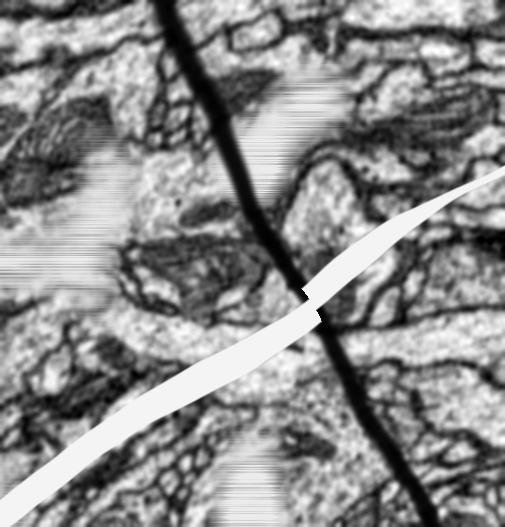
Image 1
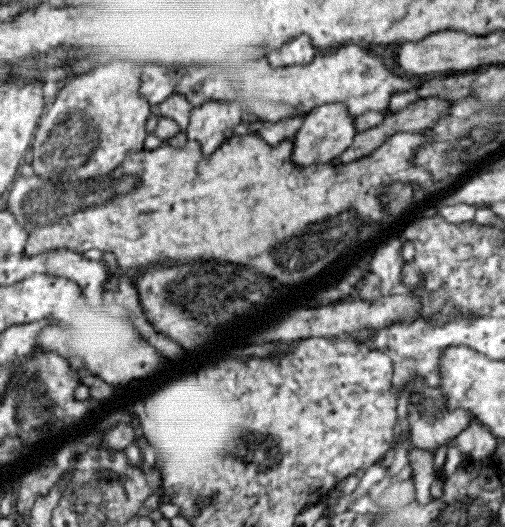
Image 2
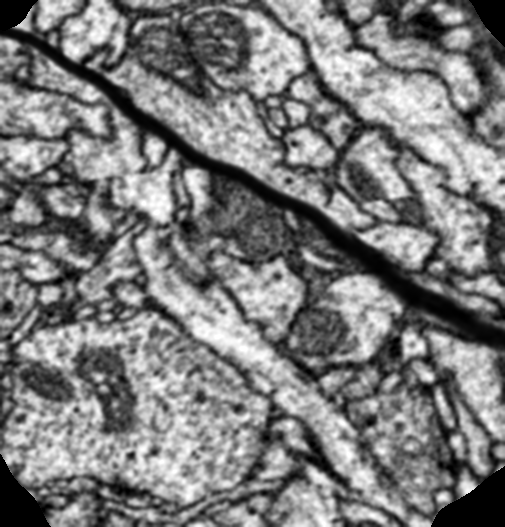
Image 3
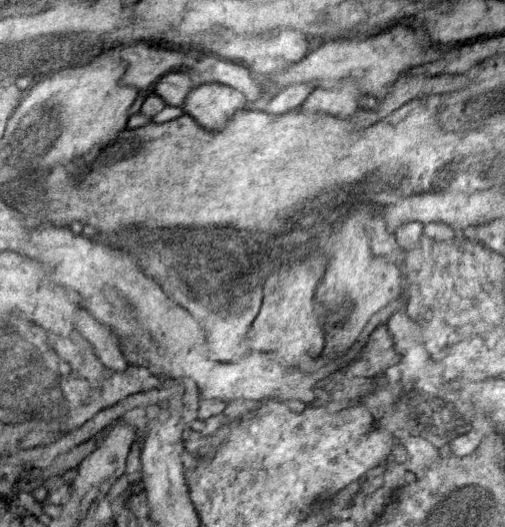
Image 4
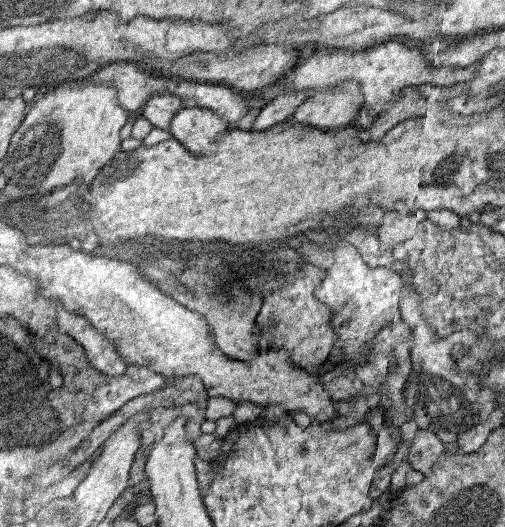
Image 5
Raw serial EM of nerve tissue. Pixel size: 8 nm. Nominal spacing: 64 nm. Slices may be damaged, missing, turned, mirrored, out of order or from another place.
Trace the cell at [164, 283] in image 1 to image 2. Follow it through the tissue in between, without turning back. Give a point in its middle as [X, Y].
[218, 315]

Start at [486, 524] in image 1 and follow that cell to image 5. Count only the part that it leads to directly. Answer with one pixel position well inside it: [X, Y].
[469, 509]

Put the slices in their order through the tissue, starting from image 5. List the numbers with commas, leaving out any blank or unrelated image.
5, 4, 2, 3, 1

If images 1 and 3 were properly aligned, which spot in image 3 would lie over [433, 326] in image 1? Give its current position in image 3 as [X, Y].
[346, 435]

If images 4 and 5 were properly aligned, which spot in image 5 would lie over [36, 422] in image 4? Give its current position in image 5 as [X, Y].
[27, 449]

